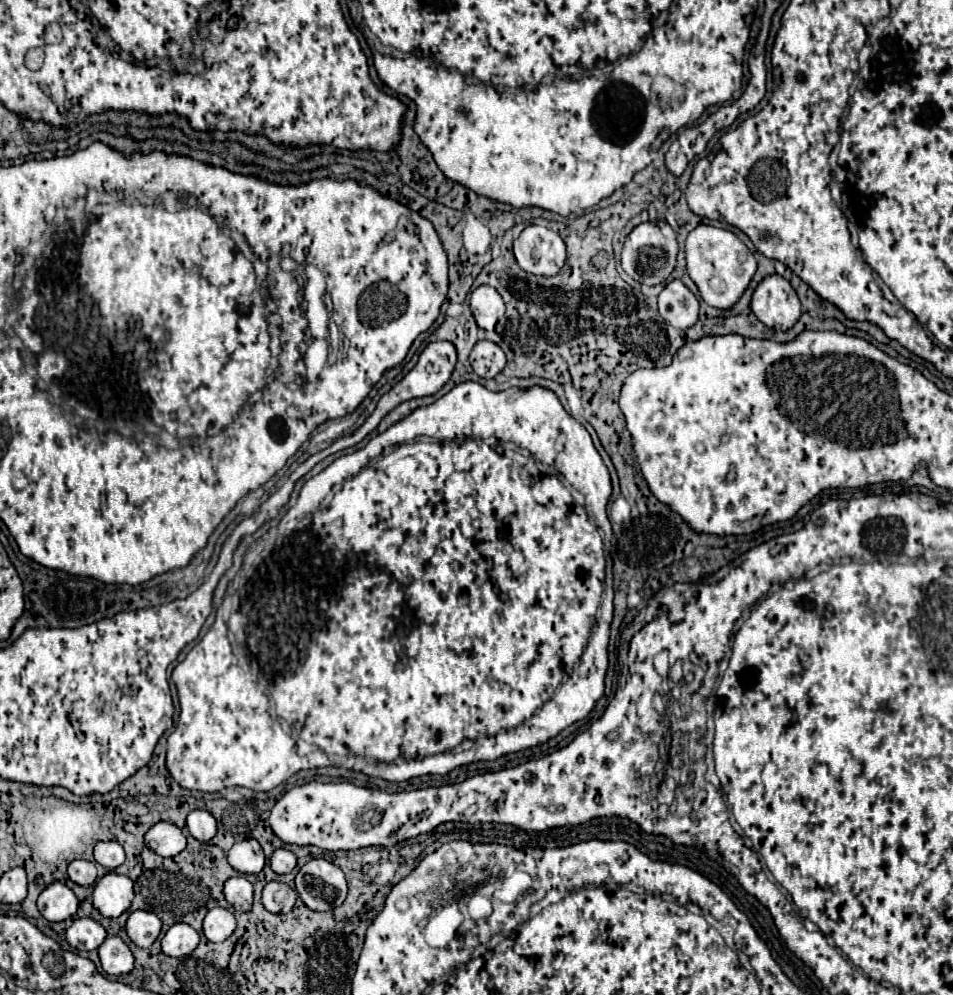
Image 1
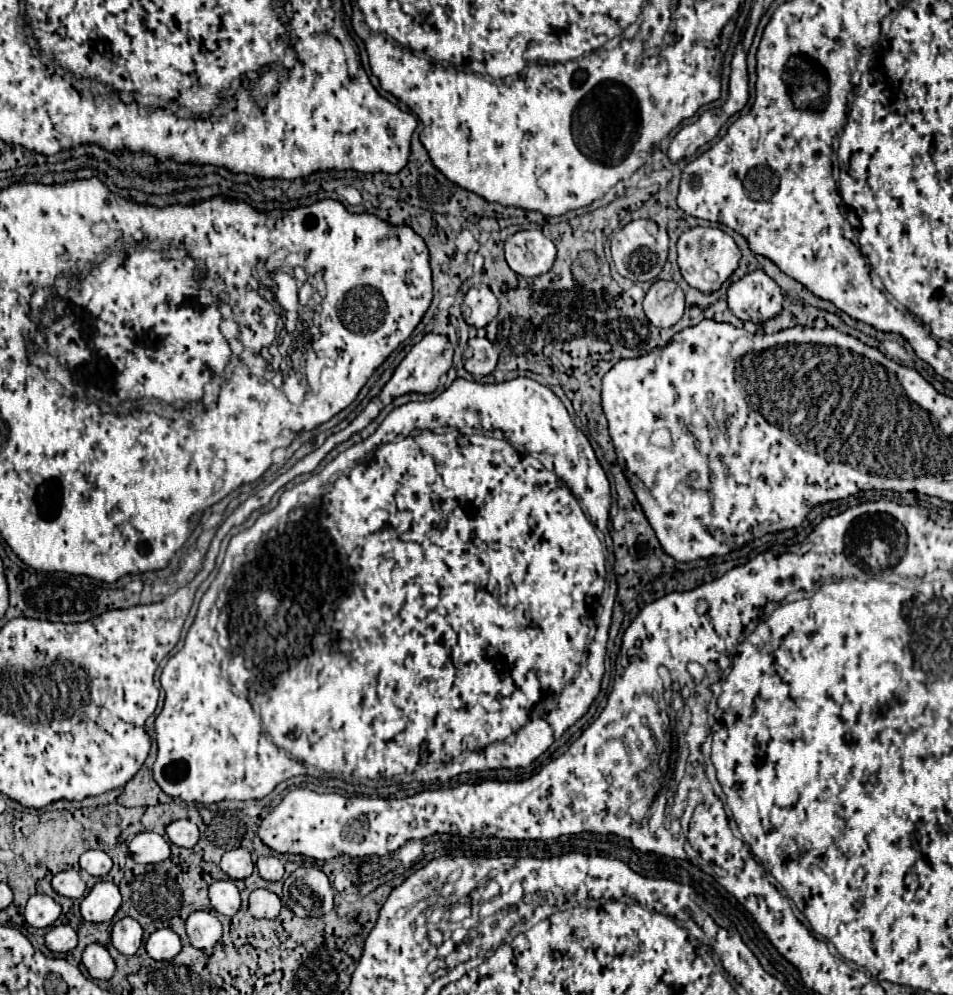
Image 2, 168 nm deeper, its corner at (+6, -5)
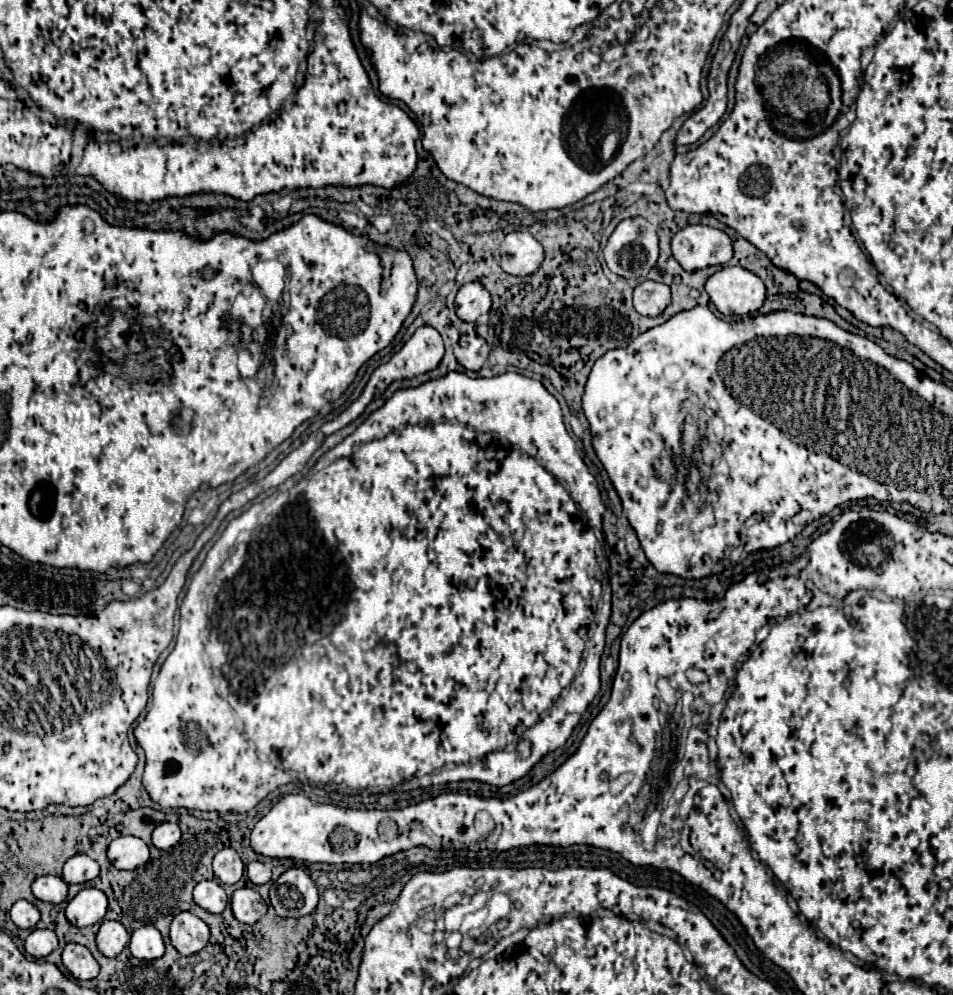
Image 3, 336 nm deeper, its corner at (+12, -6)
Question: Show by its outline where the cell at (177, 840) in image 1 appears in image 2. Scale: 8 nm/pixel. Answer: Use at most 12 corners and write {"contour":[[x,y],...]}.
{"contour":[[139,833],[129,843],[135,863],[149,865],[171,855],[169,843],[157,833]]}

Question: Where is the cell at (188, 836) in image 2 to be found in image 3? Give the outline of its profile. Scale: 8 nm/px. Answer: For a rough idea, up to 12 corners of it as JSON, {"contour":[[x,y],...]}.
{"contour":[[163,822],[153,830],[153,844],[169,850],[181,840],[175,822]]}

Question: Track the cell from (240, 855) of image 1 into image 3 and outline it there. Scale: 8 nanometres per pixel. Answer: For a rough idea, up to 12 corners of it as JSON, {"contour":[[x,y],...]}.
{"contour":[[233,848],[213,858],[213,872],[223,884],[241,880],[245,864]]}

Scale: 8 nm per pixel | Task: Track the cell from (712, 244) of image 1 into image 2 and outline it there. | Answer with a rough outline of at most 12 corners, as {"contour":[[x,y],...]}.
{"contour":[[695,227],[677,241],[681,275],[705,293],[737,269],[725,231]]}

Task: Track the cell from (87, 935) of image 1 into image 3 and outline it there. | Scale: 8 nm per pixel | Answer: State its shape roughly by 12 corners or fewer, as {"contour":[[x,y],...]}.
{"contour":[[33,930],[25,950],[35,958],[49,956],[59,946],[53,930]]}

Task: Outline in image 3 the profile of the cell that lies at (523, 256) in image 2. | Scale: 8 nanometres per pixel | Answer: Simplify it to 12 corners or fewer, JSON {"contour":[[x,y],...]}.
{"contour":[[527,232],[501,242],[500,267],[529,276],[543,262],[543,246]]}

